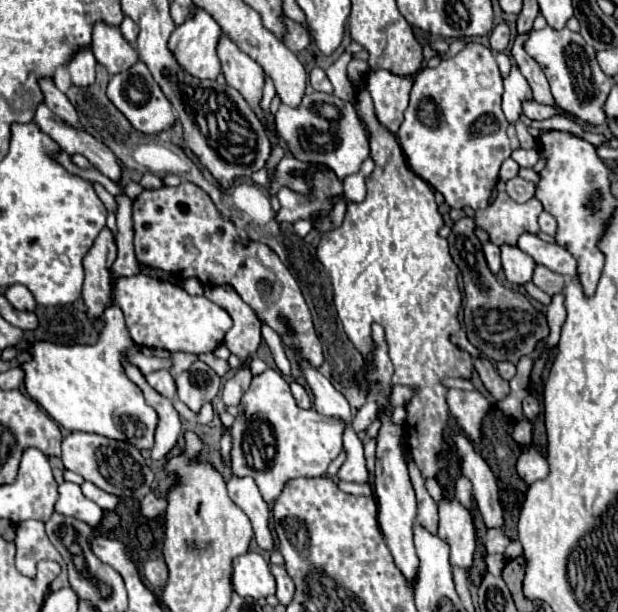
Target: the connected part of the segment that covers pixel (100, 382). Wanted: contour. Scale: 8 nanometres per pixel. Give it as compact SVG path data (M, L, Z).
M112 293L114 304L104 311L103 318L106 320L106 326L99 333L99 339L94 346L82 346L82 344L74 344L74 346L58 346L58 344L50 344L50 342L38 342L30 348L32 352L32 362L24 364L24 372L26 372L26 390L28 394L54 418L56 424L64 426L70 432L92 432L92 434L100 434L112 440L126 440L132 446L136 446L138 450L150 450L154 444L154 430L158 424L158 414L152 406L146 404L142 390L126 376L124 366L122 366L122 352L126 349L132 349L132 340L126 332L124 326L124 315L120 312L120 308L115 303L115 297Z

